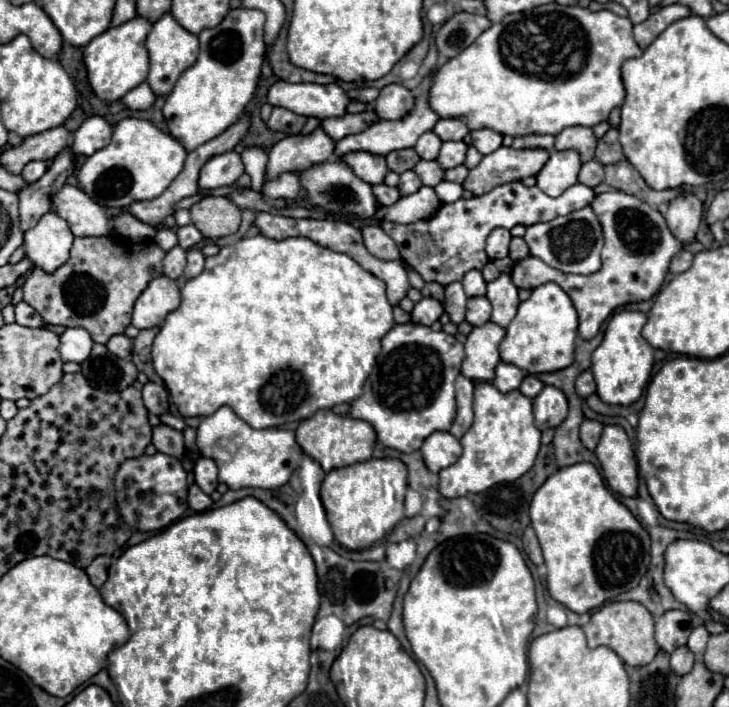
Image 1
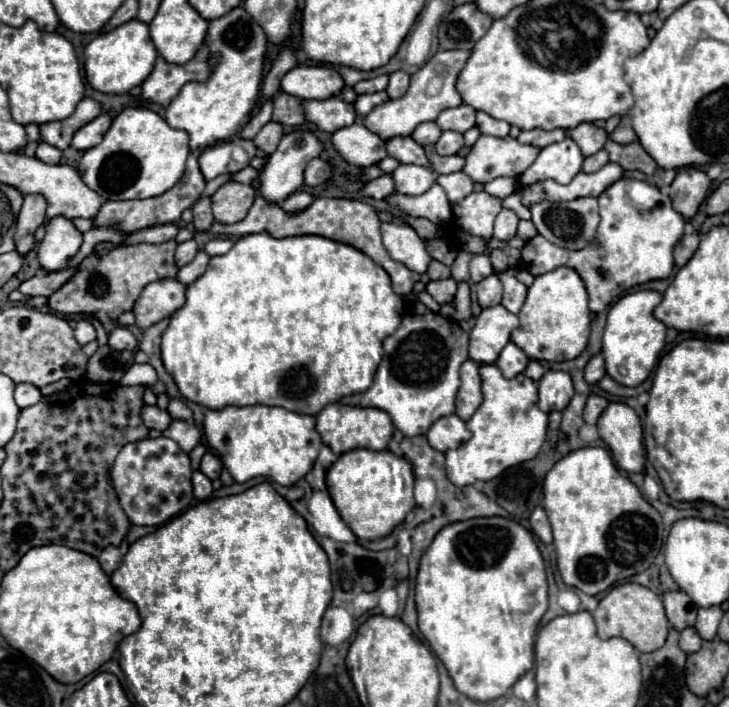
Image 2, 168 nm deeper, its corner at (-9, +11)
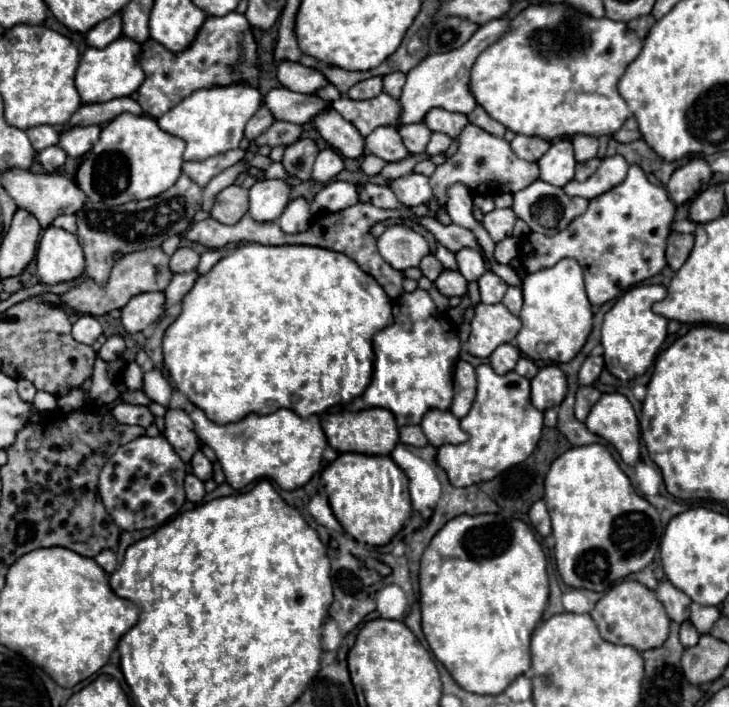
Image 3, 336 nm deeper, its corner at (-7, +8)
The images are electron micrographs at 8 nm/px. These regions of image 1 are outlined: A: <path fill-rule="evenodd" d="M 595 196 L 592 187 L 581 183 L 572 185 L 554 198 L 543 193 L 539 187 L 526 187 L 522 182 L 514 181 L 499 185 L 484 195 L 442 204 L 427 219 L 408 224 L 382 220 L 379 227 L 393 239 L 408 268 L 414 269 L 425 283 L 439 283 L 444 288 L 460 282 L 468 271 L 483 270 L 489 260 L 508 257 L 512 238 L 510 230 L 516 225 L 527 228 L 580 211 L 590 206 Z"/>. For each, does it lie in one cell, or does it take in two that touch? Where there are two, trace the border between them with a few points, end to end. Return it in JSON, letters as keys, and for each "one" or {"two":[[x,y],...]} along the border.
{"A":{"two":[[509,230],[498,227],[486,237],[485,253],[489,259]]}}

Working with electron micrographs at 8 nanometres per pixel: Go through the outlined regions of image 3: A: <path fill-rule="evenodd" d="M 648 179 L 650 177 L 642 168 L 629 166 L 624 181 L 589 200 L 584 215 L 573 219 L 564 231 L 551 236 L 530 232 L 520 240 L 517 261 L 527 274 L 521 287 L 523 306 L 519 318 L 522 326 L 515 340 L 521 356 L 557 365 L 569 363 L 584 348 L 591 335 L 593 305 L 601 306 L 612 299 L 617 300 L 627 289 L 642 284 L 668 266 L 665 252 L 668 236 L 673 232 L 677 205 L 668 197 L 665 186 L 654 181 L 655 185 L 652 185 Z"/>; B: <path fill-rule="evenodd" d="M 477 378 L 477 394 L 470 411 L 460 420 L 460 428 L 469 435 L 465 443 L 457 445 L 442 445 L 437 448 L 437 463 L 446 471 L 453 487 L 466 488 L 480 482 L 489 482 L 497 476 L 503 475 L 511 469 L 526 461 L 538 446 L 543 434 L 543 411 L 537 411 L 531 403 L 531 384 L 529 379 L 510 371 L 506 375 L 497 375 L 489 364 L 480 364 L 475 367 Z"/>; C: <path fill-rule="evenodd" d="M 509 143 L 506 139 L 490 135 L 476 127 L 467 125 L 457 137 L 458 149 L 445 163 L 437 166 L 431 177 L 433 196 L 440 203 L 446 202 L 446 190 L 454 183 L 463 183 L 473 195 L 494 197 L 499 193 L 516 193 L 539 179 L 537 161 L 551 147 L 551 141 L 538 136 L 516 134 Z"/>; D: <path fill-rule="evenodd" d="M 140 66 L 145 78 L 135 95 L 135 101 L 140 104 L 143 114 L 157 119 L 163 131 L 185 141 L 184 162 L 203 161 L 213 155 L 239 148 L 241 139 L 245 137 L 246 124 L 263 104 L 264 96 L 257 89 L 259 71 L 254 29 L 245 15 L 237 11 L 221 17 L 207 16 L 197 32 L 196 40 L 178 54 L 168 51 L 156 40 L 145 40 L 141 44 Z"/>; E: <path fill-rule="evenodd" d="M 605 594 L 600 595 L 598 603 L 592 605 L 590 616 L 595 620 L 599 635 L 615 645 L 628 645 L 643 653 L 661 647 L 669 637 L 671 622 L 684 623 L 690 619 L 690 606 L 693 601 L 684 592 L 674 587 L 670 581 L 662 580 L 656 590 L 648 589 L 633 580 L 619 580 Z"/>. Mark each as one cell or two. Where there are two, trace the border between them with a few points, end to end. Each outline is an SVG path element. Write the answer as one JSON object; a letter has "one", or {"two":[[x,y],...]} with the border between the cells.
{"A":{"two":[[527,274],[552,266],[561,258],[572,258],[582,270],[584,290],[592,305]]},"B":"one","C":{"two":[[510,143],[511,148],[521,158],[536,162]]},"D":{"two":[[256,88],[244,81],[199,88],[185,96],[157,120]]},"E":{"two":[[655,590],[655,597],[671,621]]}}

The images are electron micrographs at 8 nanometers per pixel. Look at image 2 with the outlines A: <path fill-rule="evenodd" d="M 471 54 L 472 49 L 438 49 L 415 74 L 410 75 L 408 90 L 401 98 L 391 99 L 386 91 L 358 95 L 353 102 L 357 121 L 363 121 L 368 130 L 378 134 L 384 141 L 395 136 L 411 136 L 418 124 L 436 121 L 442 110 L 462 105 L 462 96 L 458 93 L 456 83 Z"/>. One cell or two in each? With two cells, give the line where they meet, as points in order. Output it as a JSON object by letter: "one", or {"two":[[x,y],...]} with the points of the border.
{"A":{"two":[[390,99],[377,105],[364,120]]}}

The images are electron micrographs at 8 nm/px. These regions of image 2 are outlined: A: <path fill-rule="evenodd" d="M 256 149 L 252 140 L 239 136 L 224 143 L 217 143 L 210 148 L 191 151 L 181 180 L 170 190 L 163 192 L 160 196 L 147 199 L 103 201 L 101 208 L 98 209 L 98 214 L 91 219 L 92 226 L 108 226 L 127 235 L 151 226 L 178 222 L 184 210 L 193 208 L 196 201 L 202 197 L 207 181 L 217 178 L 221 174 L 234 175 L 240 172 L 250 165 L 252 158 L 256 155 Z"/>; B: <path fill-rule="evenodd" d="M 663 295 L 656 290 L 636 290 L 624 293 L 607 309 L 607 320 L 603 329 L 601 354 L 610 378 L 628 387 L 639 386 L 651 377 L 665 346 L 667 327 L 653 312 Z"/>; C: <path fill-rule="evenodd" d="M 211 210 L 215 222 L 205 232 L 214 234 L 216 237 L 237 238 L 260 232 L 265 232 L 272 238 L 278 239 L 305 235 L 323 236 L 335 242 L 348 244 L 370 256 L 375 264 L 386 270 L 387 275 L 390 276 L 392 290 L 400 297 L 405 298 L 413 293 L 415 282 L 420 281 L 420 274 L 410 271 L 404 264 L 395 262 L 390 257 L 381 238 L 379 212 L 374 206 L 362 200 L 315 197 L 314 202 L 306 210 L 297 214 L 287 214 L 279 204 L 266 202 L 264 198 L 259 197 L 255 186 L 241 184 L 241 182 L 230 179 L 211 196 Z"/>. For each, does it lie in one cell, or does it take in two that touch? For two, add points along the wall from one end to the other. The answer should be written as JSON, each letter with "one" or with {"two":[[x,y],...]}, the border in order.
{"A":{"two":[[203,149],[197,157],[197,163],[206,181]]},"B":"one","C":{"two":[[257,195],[240,221],[234,223],[215,221]]}}

